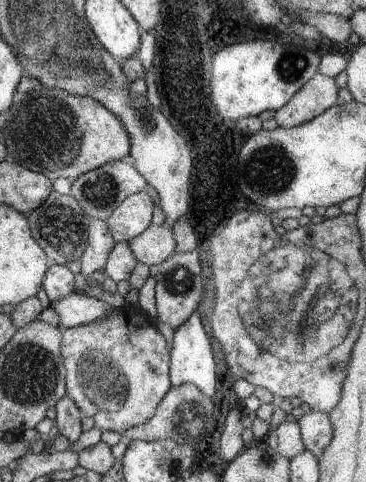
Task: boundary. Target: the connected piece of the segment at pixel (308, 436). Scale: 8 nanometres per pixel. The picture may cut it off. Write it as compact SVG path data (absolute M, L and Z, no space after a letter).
M311 410L308 414L304 414L297 423L301 430L305 450L310 451L319 459L332 440L333 426L329 413Z

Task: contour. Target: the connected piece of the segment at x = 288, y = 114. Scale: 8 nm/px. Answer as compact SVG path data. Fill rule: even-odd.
M317 72L282 108L275 110L278 126L291 129L320 116L337 104L338 89L333 78Z

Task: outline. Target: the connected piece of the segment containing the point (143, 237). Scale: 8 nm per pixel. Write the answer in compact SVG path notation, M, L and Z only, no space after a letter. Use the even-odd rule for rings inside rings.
M152 223L142 234L126 244L139 263L158 266L175 252L176 241L173 230L164 225Z

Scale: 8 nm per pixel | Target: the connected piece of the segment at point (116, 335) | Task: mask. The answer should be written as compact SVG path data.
M124 306L104 320L62 329L61 355L67 372L65 396L92 417L104 432L125 430L148 423L173 384L169 377L168 342L142 310Z

